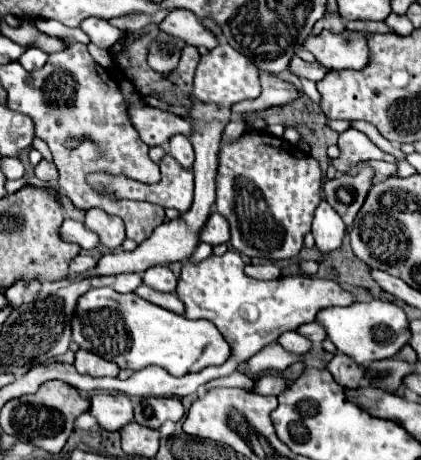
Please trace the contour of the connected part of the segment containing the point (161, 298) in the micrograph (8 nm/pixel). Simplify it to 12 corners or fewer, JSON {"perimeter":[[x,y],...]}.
{"perimeter":[[147,285],[135,293],[147,301],[183,315],[183,303],[175,293],[159,293]]}

